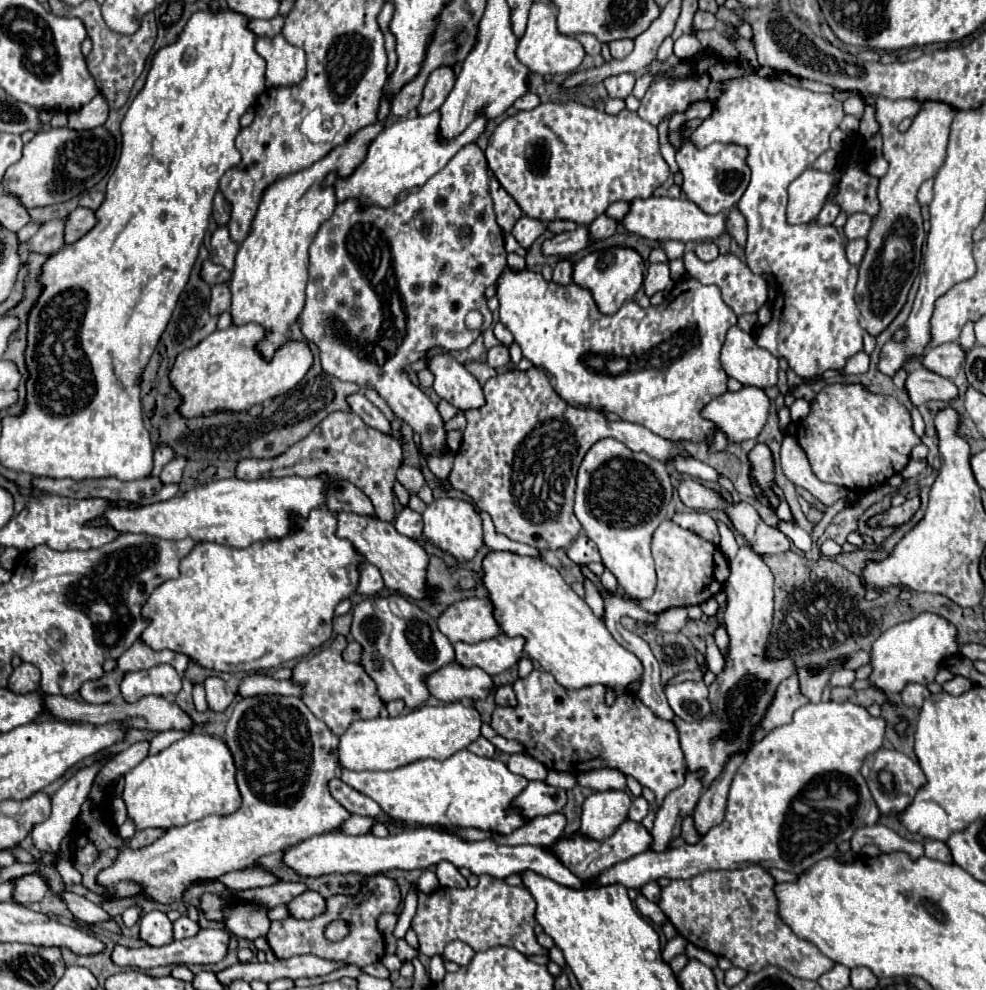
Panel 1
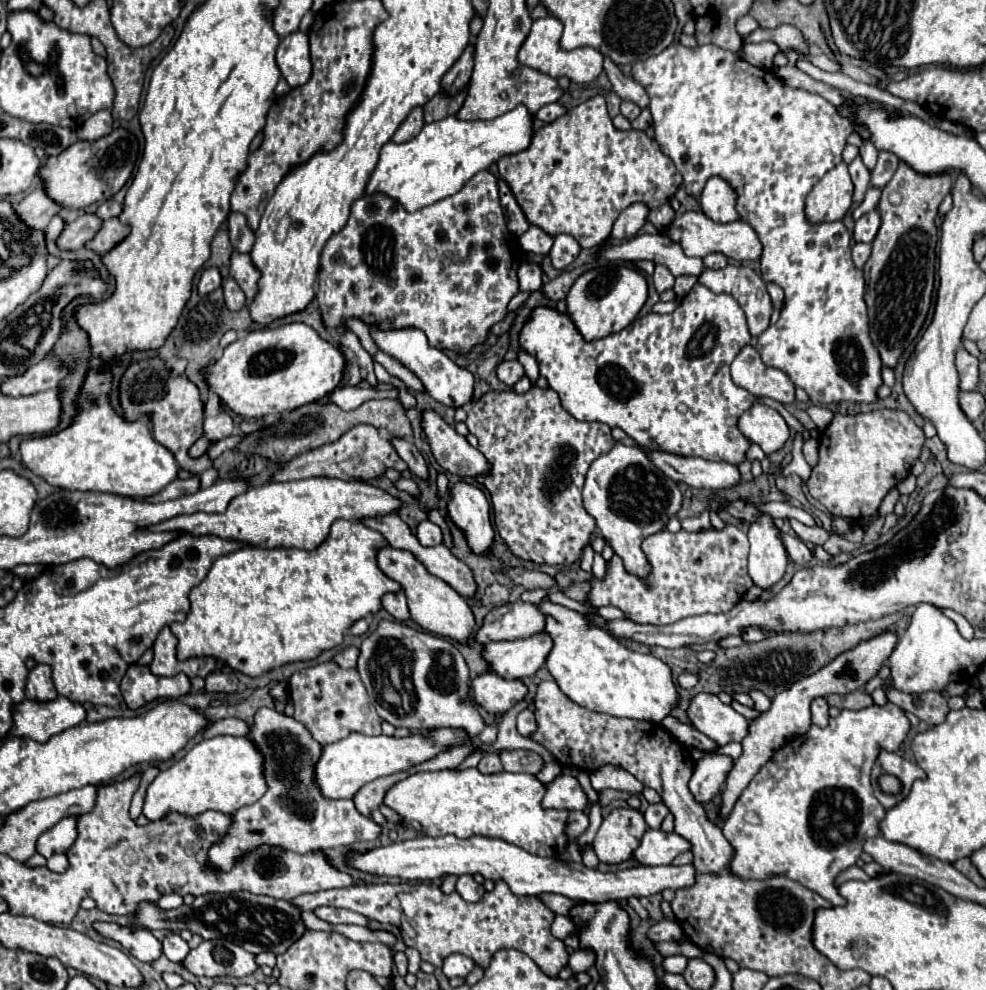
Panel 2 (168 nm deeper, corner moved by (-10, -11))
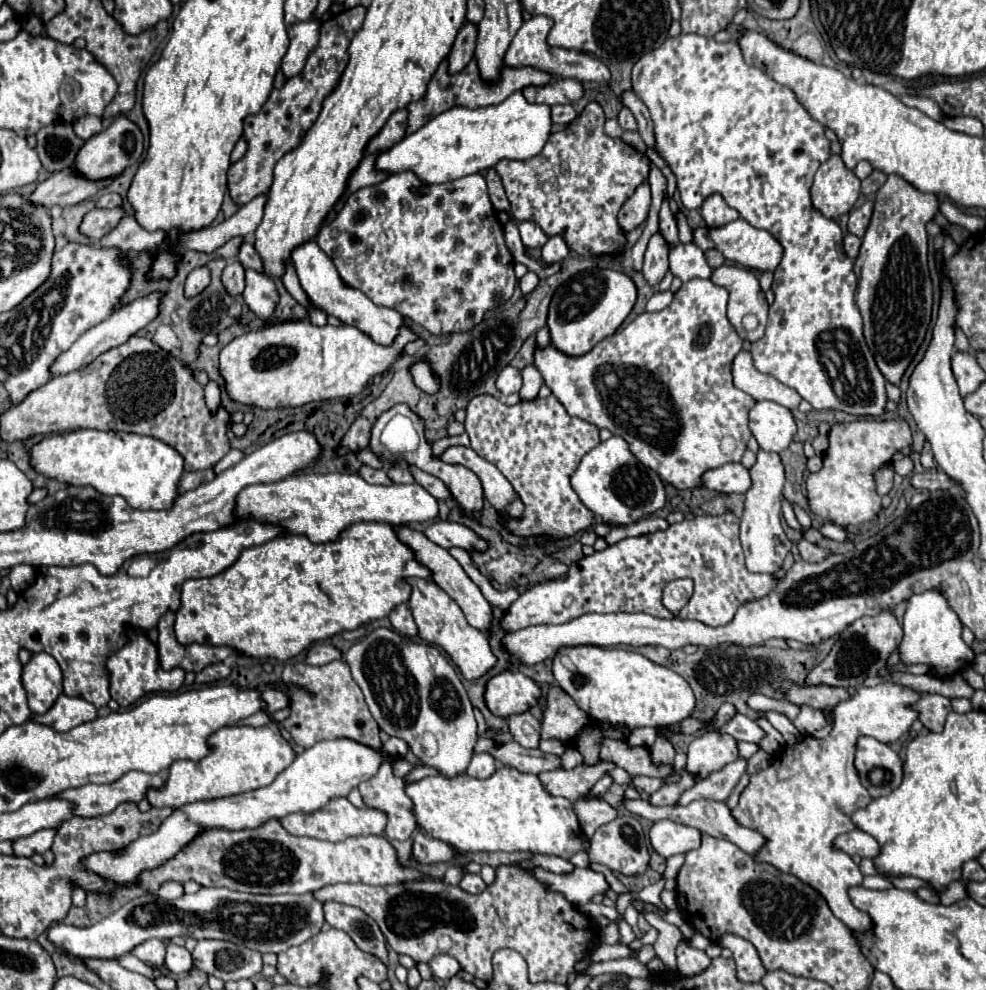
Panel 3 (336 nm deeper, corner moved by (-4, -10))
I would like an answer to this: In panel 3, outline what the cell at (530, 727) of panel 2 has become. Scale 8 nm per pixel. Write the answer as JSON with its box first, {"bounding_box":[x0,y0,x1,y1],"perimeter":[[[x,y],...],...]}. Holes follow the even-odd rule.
{"bounding_box":[508,711,540,749],"perimeter":[[[528,711],[508,717],[508,727],[510,727],[514,741],[520,743],[522,747],[526,747],[526,749],[538,747],[538,743],[540,743],[540,721],[536,717],[532,717]]]}

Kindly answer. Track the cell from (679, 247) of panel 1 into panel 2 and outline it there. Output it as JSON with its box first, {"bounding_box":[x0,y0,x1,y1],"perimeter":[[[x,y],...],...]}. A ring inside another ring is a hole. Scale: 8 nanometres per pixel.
{"bounding_box":[600,234,704,276],"perimeter":[[[642,234],[626,240],[622,246],[604,246],[600,256],[606,260],[652,260],[666,264],[674,276],[700,276],[704,270],[702,258],[690,258],[682,246],[664,234]]]}

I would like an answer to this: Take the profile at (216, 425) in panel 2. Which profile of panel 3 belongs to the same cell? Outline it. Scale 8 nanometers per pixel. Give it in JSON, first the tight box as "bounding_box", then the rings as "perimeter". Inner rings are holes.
{"bounding_box":[206,381,220,415],"perimeter":[[[210,381],[208,385],[206,385],[206,405],[208,405],[208,409],[212,411],[212,415],[218,411],[218,407],[220,407],[220,387],[218,387],[218,383],[214,383],[214,381]]]}

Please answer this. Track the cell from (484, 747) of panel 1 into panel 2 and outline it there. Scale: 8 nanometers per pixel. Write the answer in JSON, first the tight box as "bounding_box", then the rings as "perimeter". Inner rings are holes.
{"bounding_box":[478,754,502,774],"perimeter":[[[484,754],[480,764],[478,764],[478,770],[482,774],[496,774],[496,772],[502,772],[502,762],[498,758],[498,754]]]}

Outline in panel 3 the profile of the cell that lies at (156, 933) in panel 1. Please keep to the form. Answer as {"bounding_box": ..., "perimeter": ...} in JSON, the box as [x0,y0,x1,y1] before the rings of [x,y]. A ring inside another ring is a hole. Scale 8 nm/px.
{"bounding_box":[166,943,192,973],"perimeter":[[[174,943],[166,945],[166,963],[172,973],[186,973],[192,969],[192,957],[184,947],[178,947]]]}

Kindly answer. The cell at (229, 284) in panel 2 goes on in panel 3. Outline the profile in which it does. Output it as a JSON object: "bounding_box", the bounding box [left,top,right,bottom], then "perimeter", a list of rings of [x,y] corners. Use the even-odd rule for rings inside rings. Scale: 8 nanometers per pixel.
{"bounding_box":[222,261,244,295],"perimeter":[[[238,261],[226,265],[222,273],[222,283],[230,295],[240,295],[244,291],[244,267]]]}

